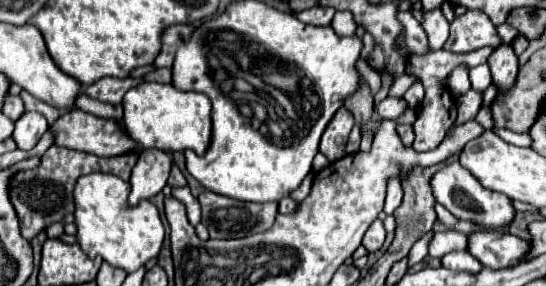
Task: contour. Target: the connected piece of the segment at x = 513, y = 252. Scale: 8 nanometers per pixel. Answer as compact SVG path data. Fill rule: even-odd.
M480 229L468 235L468 251L492 269L504 269L518 263L528 253L530 245L506 229Z

